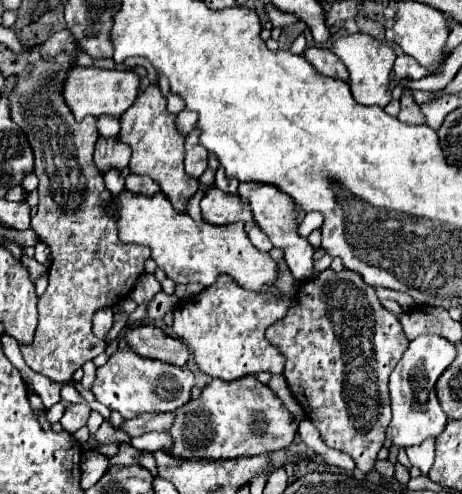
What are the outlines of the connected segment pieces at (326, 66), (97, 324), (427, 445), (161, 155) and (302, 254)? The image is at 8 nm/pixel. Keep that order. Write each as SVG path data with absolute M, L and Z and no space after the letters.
M313 46L307 48L303 52L303 56L313 64L313 68L325 76L333 76L339 80L349 80L349 72L345 68L345 64L329 50L329 48L321 48L321 46Z
M103 308L103 310L99 310L93 316L93 334L99 340L105 340L107 338L111 326L113 326L113 312L111 312L111 308Z
M425 440L423 444L419 446L411 446L407 448L407 456L409 456L409 462L413 466L417 466L421 470L421 474L427 474L431 464L433 464L433 458L435 458L435 448L433 448L435 440Z
M149 86L143 94L137 96L135 104L121 116L119 140L129 144L133 150L129 170L133 174L145 174L153 178L161 186L161 192L171 200L173 208L179 212L185 212L185 202L199 190L199 182L187 176L183 168L185 136L177 132L175 114L167 114L165 106L167 106L167 100L161 96L159 86Z
M241 182L239 184L239 196L243 200L249 200L255 224L269 234L273 246L277 246L277 248L281 248L285 252L285 260L287 260L289 270L293 272L293 276L297 280L305 280L307 276L311 276L309 272L313 272L315 248L307 242L307 238L303 238L299 234L299 220L297 220L299 210L297 210L297 204L293 204L293 200L285 192L277 190L277 186L269 186L269 184L261 184L261 182Z

